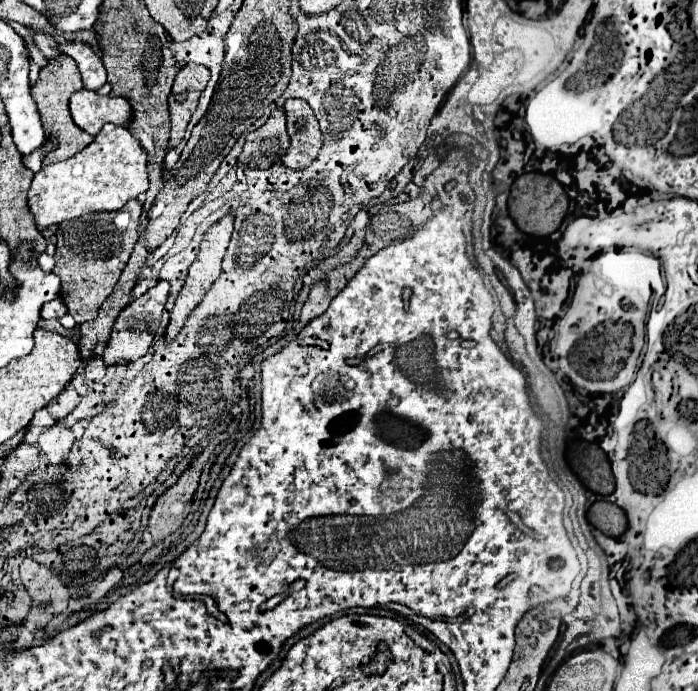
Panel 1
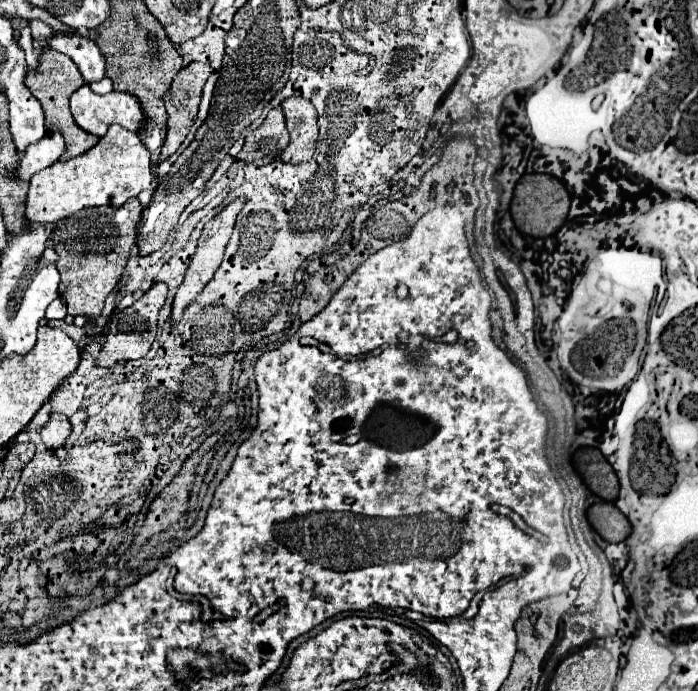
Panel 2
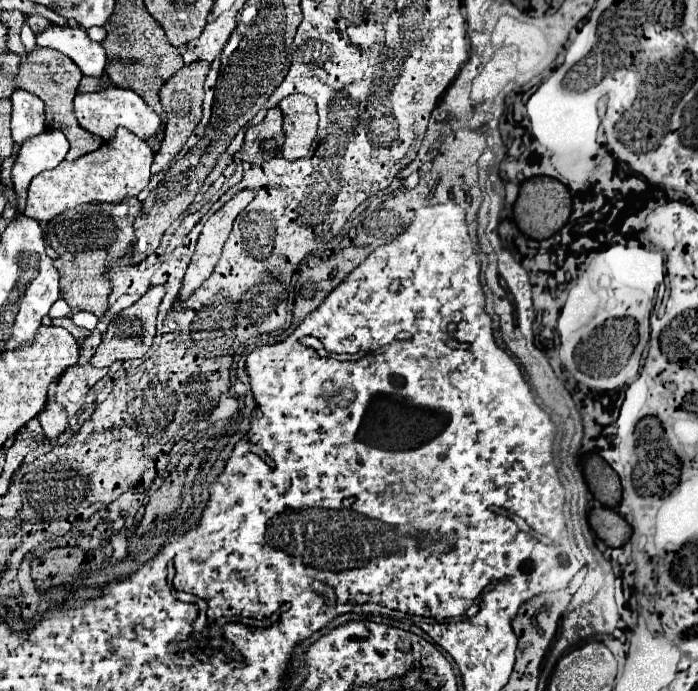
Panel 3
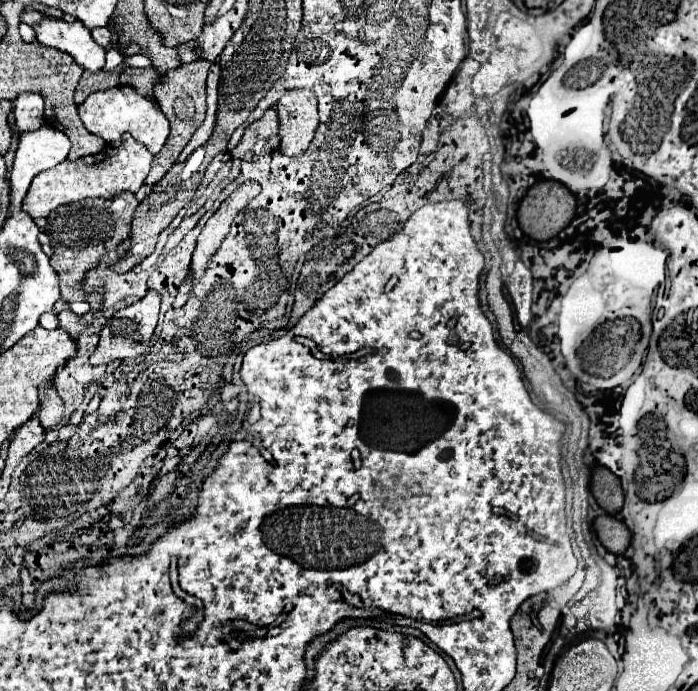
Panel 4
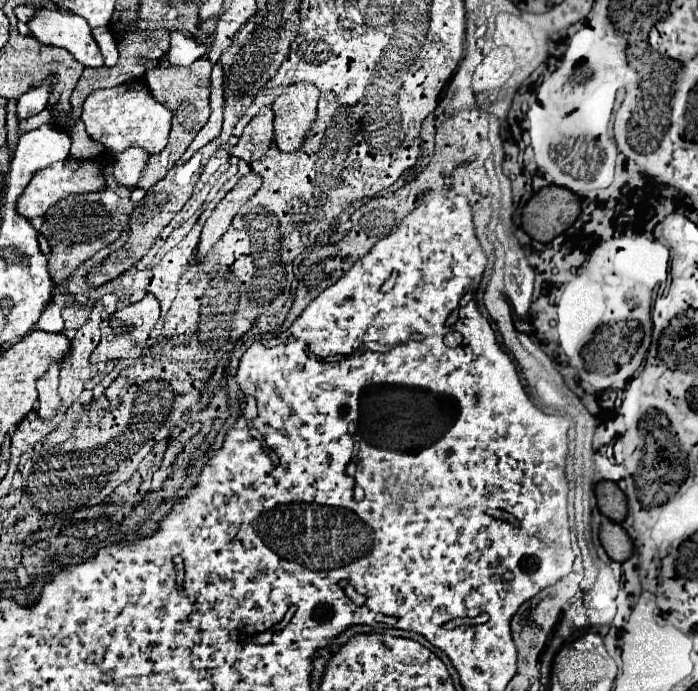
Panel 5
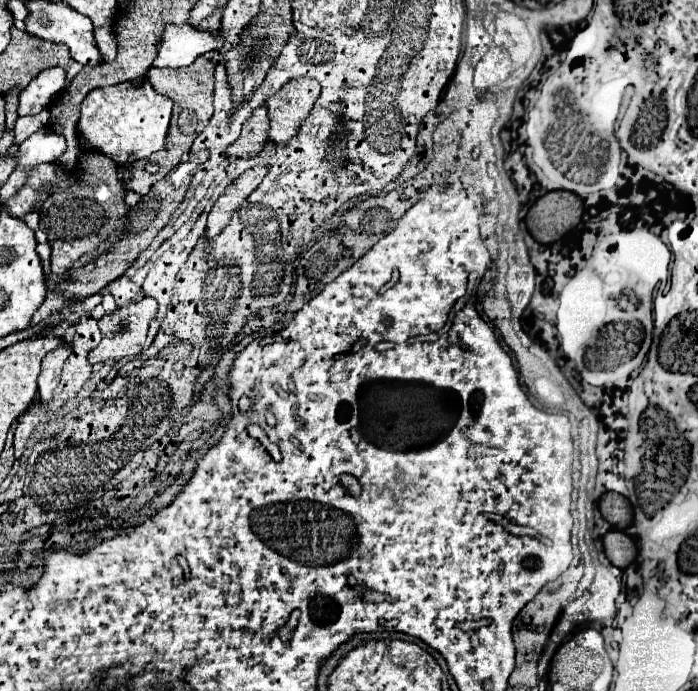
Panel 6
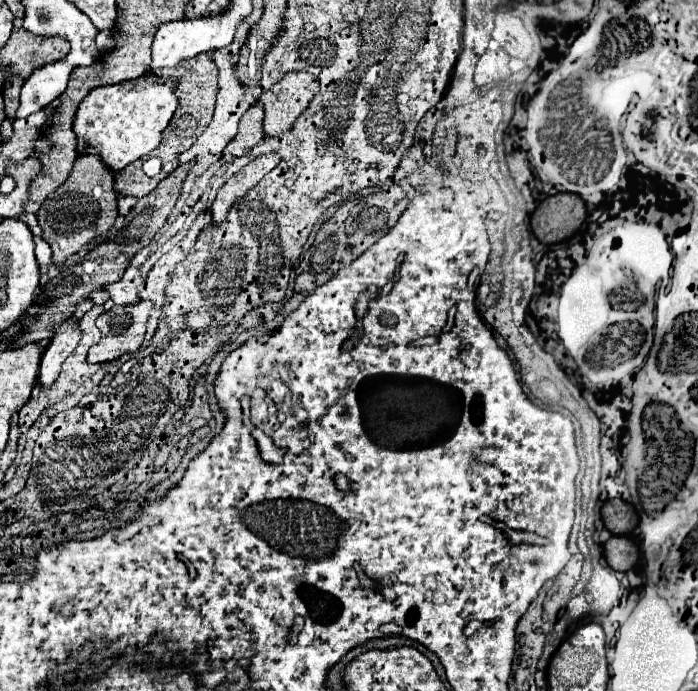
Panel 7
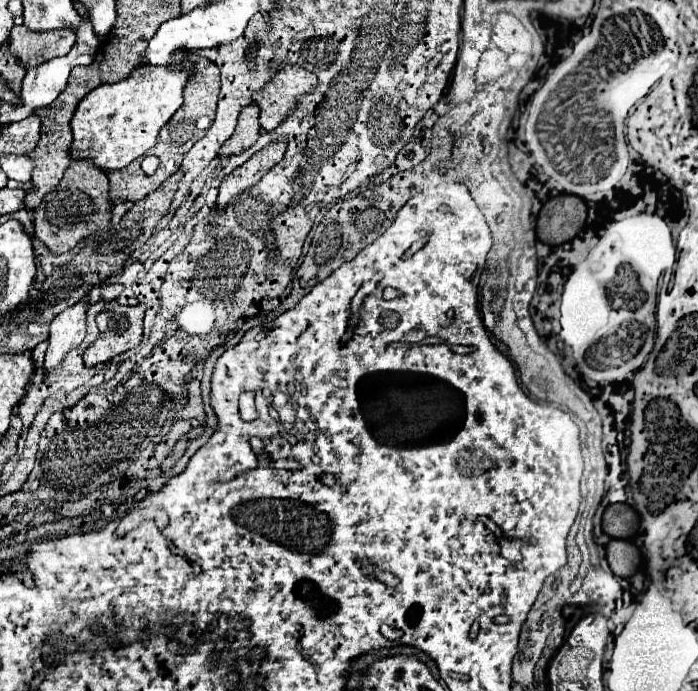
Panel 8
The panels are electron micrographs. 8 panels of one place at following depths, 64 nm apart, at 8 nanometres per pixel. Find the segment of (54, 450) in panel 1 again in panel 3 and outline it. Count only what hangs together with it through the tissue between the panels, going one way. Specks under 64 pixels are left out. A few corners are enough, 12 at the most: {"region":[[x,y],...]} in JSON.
{"region":[[54,400],[40,412],[40,424],[48,440],[68,430],[66,410]]}

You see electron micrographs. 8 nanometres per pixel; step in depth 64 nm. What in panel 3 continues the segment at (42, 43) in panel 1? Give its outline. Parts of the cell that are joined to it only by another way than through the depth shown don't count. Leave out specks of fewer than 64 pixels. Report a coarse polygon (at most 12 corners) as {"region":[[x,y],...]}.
{"region":[[28,16],[26,24],[34,34],[44,32],[50,22],[42,16]]}

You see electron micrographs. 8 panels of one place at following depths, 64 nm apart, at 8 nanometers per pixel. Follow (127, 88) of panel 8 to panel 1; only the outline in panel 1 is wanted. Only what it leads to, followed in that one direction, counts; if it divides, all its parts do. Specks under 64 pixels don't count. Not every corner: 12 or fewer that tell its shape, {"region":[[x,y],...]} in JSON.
{"region":[[80,90],[70,98],[74,122],[96,136],[106,122],[128,124],[120,96]]}

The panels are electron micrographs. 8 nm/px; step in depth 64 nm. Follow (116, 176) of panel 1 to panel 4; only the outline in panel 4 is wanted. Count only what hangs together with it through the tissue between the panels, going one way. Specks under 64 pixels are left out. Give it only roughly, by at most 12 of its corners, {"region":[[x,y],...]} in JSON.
{"region":[[128,132],[120,146],[40,172],[32,218],[84,198],[136,194],[154,156]]}

